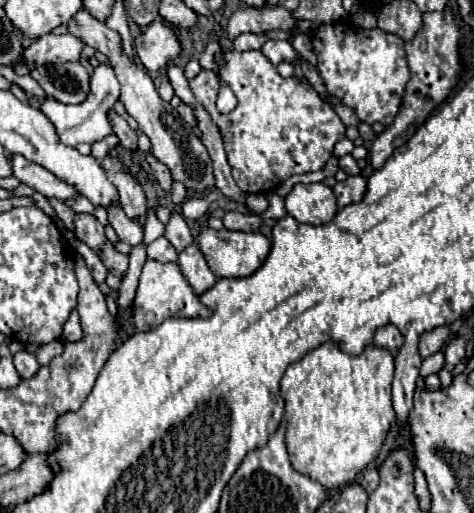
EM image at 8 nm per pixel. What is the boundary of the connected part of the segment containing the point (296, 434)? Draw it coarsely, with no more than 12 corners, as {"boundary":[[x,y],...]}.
{"boundary":[[326,341],[280,381],[294,469],[338,489],[378,457],[394,357]]}

